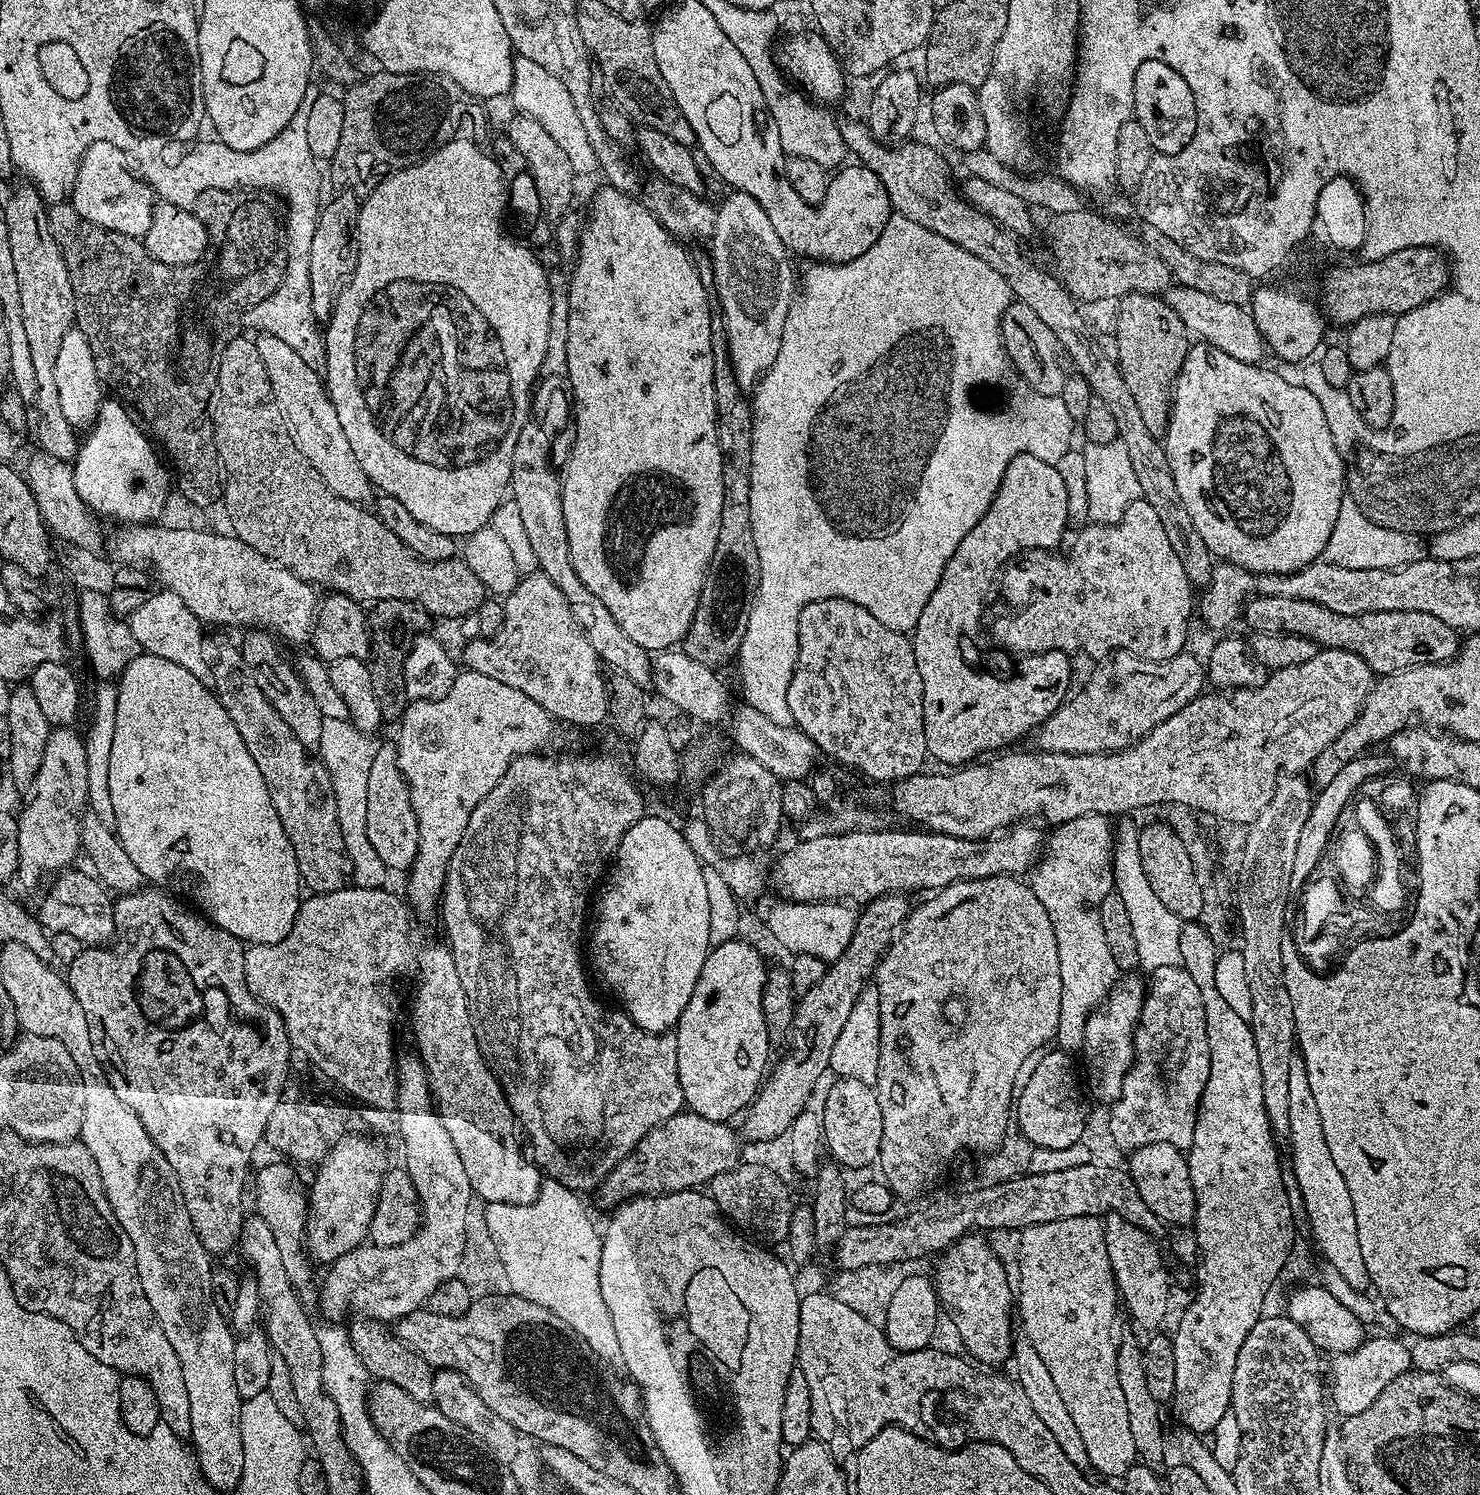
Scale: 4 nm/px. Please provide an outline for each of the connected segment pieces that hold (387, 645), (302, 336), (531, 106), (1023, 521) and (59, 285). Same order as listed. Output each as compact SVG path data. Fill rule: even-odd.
M398 598L375 601L367 609L366 615L368 618L366 663L370 670L370 686L374 686L374 698L378 698L381 717L385 721L396 722L404 715L404 709L410 703L410 697L404 685L406 679L404 665L408 659L410 645L420 633L429 631L430 617L418 605Z
M292 252L288 274L284 277L283 285L274 290L268 298L258 302L248 310L246 324L257 328L257 333L279 338L286 342L310 370L323 373L326 369L326 350L324 338L319 328L314 310L310 306L310 252Z
M516 56L512 61L514 66L514 78L512 79L512 90L510 101L516 107L517 113L523 114L537 120L545 128L546 134L558 142L558 147L570 158L570 166L578 174L584 172L596 172L598 165L594 146L590 146L590 138L586 138L586 129L582 126L582 118L578 118L578 110L574 110L574 102L570 99L570 90L550 74L550 70L542 70L538 62L530 62L530 58Z
M1020 452L1006 466L1006 470L1002 474L1002 482L998 486L998 490L994 494L994 498L990 502L990 506L986 510L986 514L982 514L982 518L978 522L978 526L974 526L974 530L970 530L970 534L966 534L966 538L962 538L962 542L958 542L958 550L954 550L954 554L944 569L948 571L948 580L960 580L960 584L948 584L948 596L935 596L930 594L932 604L926 602L926 606L922 606L922 614L918 618L914 631L911 633L912 649L914 650L914 658L918 662L918 674L922 674L922 694L924 695L924 737L926 738L926 746L928 747L928 755L934 761L941 760L944 766L964 766L969 762L975 761L977 758L983 757L985 754L996 754L1001 750L1007 749L1015 740L1020 740L1024 735L1031 733L1040 727L1046 718L1050 718L1050 714L1054 714L1054 710L1058 710L1060 705L1064 703L1069 695L1072 684L1072 664L1069 653L1066 652L1041 652L1039 654L1028 654L1023 657L1024 660L1017 666L1016 672L1012 672L1009 676L995 676L992 672L979 672L975 668L975 664L980 660L980 652L976 649L976 635L980 632L980 615L984 612L984 595L988 592L988 584L990 580L995 581L998 573L1003 569L1005 563L1017 556L1025 550L1056 550L1061 546L1060 539L1063 538L1064 532L1068 528L1068 515L1066 514L1066 486L1062 483L1062 474L1058 474L1056 465L1049 464L1047 460L1042 458L1034 458L1034 454L1029 452Z
M23 182L8 196L8 201L2 204L2 210L6 214L6 230L10 234L10 254L14 258L14 270L18 274L18 290L22 294L22 327L26 330L26 342L30 342L30 359L34 361L34 374L36 375L36 399L34 407L40 411L40 420L44 425L40 428L40 444L47 455L53 456L58 462L68 462L76 455L78 447L78 435L76 436L77 429L70 423L62 414L62 410L56 401L56 387L54 386L54 362L58 358L58 346L62 346L62 338L70 331L76 323L76 307L74 306L74 290L72 283L68 277L68 267L66 266L66 258L62 258L62 250L56 245L56 240L52 237L52 228L48 225L48 208L45 205L44 199L40 197L40 192L37 190L35 184L31 182Z

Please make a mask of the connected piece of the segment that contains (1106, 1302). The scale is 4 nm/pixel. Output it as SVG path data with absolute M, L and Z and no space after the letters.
M1083 1216L1082 1218L1062 1218L1058 1222L1042 1222L1041 1224L1035 1224L1029 1228L1023 1229L1019 1233L1020 1236L1020 1288L1018 1284L1018 1320L1024 1323L1022 1328L1023 1335L1027 1336L1030 1343L1034 1346L1034 1350L1042 1358L1044 1368L1050 1370L1050 1375L1054 1377L1054 1386L1058 1386L1058 1394L1062 1396L1062 1402L1066 1402L1066 1410L1070 1410L1070 1418L1074 1418L1074 1426L1078 1426L1078 1434L1082 1434L1082 1446L1086 1446L1086 1454L1088 1455L1088 1463L1094 1469L1097 1468L1101 1472L1099 1475L1104 1478L1112 1478L1108 1476L1116 1476L1116 1478L1122 1478L1126 1474L1126 1470L1130 1470L1130 1466L1137 1463L1138 1457L1136 1454L1136 1447L1134 1446L1134 1437L1130 1434L1130 1418L1126 1415L1126 1398L1122 1396L1122 1385L1118 1382L1118 1362L1116 1361L1116 1349L1118 1347L1117 1337L1112 1337L1112 1327L1116 1324L1116 1304L1118 1308L1118 1293L1116 1290L1116 1279L1112 1273L1112 1267L1110 1266L1110 1258L1106 1254L1106 1242L1104 1241L1104 1225L1097 1217Z

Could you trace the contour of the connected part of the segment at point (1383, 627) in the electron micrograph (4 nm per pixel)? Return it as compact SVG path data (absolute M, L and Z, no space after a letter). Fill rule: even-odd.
M1281 596L1251 597L1242 609L1242 617L1249 624L1252 632L1262 634L1294 634L1302 638L1310 638L1321 649L1337 648L1346 650L1350 654L1358 654L1366 666L1377 677L1389 676L1391 672L1401 672L1419 664L1441 664L1443 660L1450 660L1460 650L1462 643L1457 629L1446 626L1442 618L1434 618L1434 614L1422 614L1418 610L1394 610L1393 612L1375 612L1374 614L1334 614L1334 610L1326 610L1326 606L1318 606L1318 602L1306 602L1298 598L1282 598Z

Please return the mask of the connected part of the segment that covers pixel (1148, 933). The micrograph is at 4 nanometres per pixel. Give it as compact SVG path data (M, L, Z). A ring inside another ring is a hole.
M1128 818L1121 819L1120 822L1114 832L1112 882L1114 890L1126 906L1130 930L1134 930L1134 946L1138 946L1139 967L1151 970L1158 966L1177 966L1180 963L1178 936L1182 922L1158 899L1158 894L1154 894L1150 880L1146 878L1146 870L1142 870L1142 854L1138 854L1140 833L1137 825L1132 825Z

